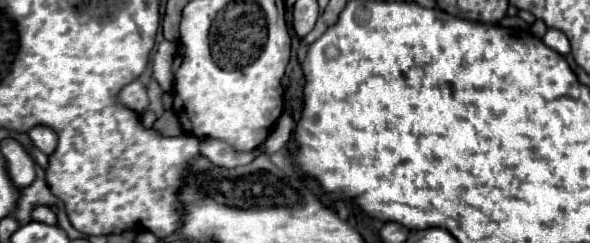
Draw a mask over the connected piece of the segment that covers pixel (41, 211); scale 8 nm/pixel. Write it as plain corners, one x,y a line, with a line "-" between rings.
46,205
34,207
32,213
30,213
30,217
32,217
32,221
40,221
40,223
48,223
48,225
58,225
56,213
50,207
46,207

